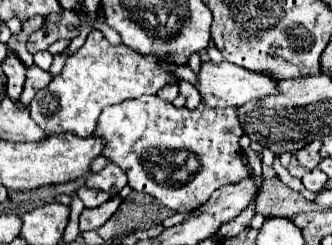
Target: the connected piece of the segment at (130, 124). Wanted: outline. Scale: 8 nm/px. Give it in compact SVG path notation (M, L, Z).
M142 95L106 107L104 113L100 115L94 135L106 137L104 155L116 161L116 165L120 165L126 171L128 185L134 191L148 193L174 211L192 211L194 207L208 201L208 197L218 187L242 181L242 177L248 175L246 167L242 165L242 149L238 143L240 137L244 135L242 125L238 121L238 107L218 109L200 103L196 109L188 109L188 107L174 107L172 103L160 99L158 95Z

